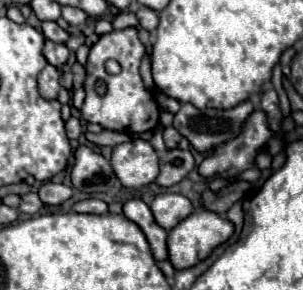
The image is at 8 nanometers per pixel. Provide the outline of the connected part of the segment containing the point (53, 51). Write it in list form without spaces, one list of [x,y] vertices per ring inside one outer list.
[[[45,40],[43,56],[45,56],[45,60],[47,60],[51,66],[61,68],[61,66],[67,62],[67,58],[69,58],[69,48],[67,48],[65,44],[57,44],[57,42]]]

